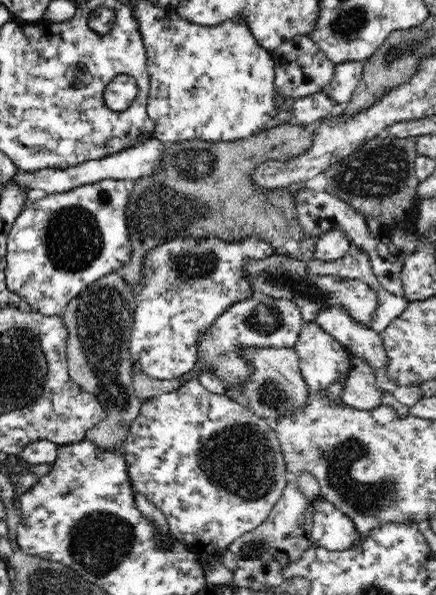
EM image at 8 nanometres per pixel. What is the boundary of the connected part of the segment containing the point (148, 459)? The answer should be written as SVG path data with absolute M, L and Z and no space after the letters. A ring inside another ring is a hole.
M197 377L185 382L175 392L167 392L159 396L153 396L149 400L142 401L139 416L133 420L131 428L129 428L122 452L125 455L127 472L129 473L131 483L133 483L134 490L137 493L140 492L142 495L145 495L148 501L153 503L159 510L162 510L170 526L169 530L170 534L173 535L173 540L176 543L180 541L185 544L197 556L200 556L202 553L220 556L228 550L228 546L234 540L237 540L237 538L243 536L246 532L252 531L260 524L263 524L265 519L271 514L274 504L283 495L290 477L286 470L280 442L276 437L270 420L253 414L248 408L245 408L245 405L228 399L226 396L209 392L198 381Z

